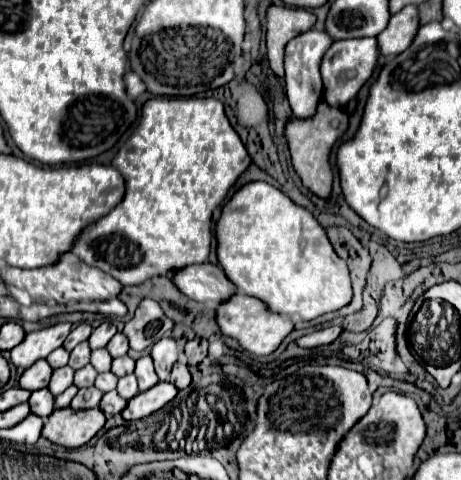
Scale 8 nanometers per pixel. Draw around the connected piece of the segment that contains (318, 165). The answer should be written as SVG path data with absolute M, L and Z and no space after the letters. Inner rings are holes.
M322 101L318 105L318 111L312 119L292 119L286 125L286 139L290 145L290 153L292 153L292 165L294 165L296 173L300 175L302 183L322 199L332 197L334 175L332 175L332 167L330 167L330 151L332 151L334 143L346 133L346 129L348 129L346 113L342 109L326 105L326 101Z

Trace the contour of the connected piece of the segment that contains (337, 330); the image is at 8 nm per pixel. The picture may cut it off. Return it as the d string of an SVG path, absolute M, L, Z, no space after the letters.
M328 327L328 329L322 329L322 331L314 331L310 335L304 335L296 343L300 347L312 349L312 347L320 347L320 345L328 345L328 343L336 341L340 333L342 333L342 327Z

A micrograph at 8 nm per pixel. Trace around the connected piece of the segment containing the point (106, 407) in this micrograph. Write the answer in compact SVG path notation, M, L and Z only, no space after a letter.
M108 391L104 393L102 401L100 401L100 409L104 411L106 417L114 417L118 413L122 413L126 407L126 401L116 393L116 391Z

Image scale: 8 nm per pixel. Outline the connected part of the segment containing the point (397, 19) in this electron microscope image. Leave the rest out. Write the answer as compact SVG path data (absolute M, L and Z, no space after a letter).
M408 5L400 13L392 15L388 27L378 35L378 45L382 55L398 55L408 45L412 45L420 27L418 5Z

